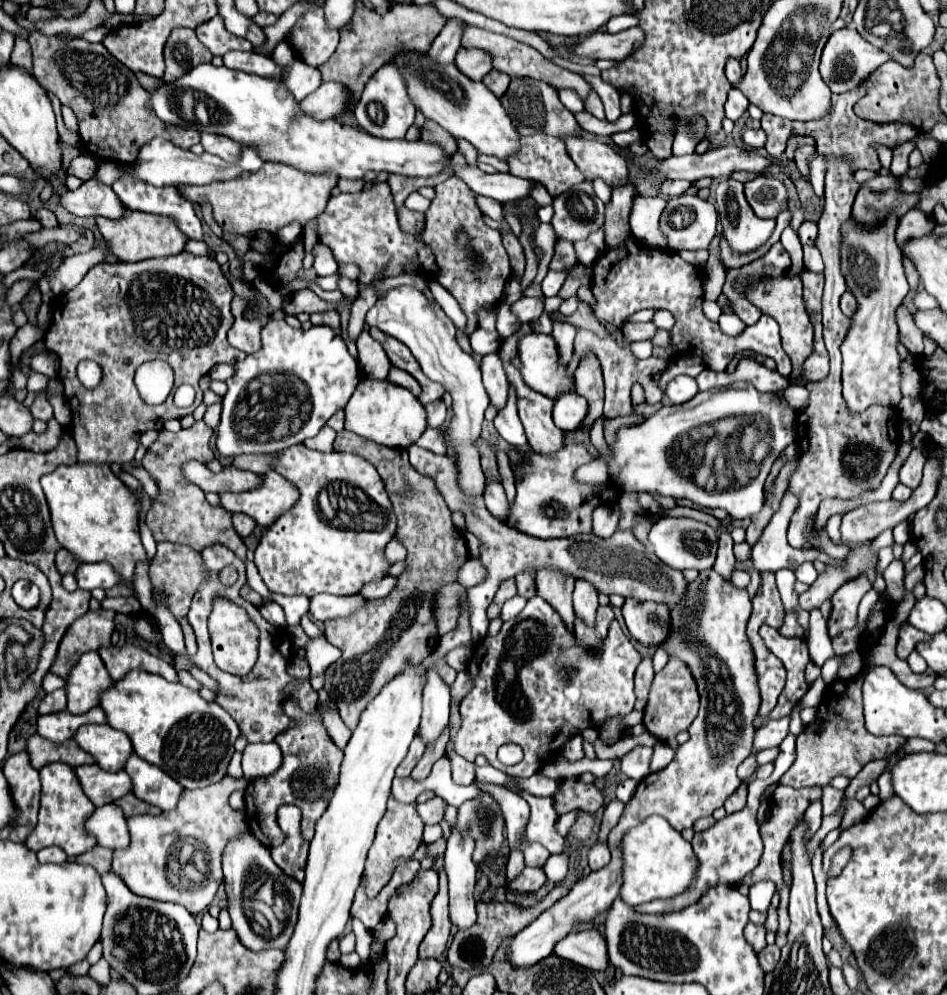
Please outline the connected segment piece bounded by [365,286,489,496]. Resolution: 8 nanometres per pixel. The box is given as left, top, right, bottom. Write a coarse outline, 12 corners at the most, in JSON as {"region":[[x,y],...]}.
{"region":[[411,286],[367,326],[401,340],[453,396],[447,426],[461,488],[483,494],[475,440],[489,396],[441,306]]}

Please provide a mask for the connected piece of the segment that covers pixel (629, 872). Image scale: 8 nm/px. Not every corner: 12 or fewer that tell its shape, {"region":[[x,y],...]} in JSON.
{"region":[[663,816],[621,840],[621,900],[685,892],[699,868]]}

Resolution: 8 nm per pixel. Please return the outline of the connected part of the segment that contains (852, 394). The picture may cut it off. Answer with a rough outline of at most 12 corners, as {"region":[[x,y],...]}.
{"region":[[897,220],[842,226],[859,302],[841,344],[847,406],[901,402],[895,308],[909,284]]}

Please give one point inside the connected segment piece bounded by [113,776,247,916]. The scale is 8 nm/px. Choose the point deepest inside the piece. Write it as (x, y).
(203, 817)

